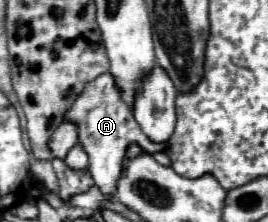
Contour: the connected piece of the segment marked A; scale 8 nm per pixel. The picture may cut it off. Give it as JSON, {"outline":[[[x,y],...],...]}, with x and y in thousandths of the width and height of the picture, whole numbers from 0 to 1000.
{"outline":[[[410,324],[366,342],[358,360],[343,360],[313,387],[313,414],[291,432],[284,468],[246,505],[246,541],[269,541],[299,568],[291,649],[321,676],[321,694],[336,712],[328,766],[336,766],[358,838],[373,847],[373,865],[396,892],[433,883],[433,829],[448,802],[455,721],[463,721],[470,667],[485,649],[522,649],[560,694],[619,676],[619,649],[567,649],[567,631],[552,631],[537,613],[537,595],[522,586],[522,568],[507,559],[507,541],[493,523],[493,495],[455,450],[455,414],[433,378],[433,351]]]}

